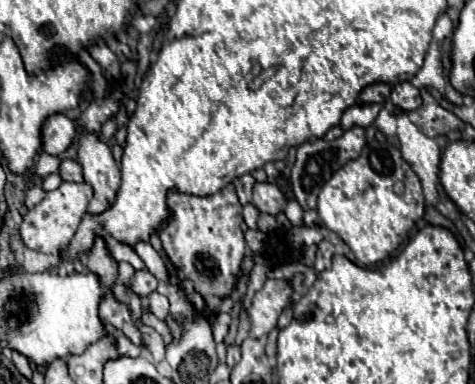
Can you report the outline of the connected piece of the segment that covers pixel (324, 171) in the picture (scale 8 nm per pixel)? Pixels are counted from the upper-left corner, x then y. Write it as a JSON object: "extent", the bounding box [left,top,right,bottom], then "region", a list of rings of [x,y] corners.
{"extent":[290,127,366,211],"region":[[[352,127],[352,129],[344,131],[344,135],[334,139],[334,141],[312,139],[312,141],[306,141],[304,145],[298,147],[296,163],[294,163],[292,173],[290,173],[290,181],[292,181],[292,191],[296,193],[296,199],[298,199],[298,203],[304,211],[316,207],[316,199],[318,199],[318,193],[320,193],[322,185],[330,179],[330,175],[334,171],[338,171],[342,165],[346,165],[346,161],[352,161],[354,157],[358,157],[364,145],[366,145],[364,129],[362,127]]]}

